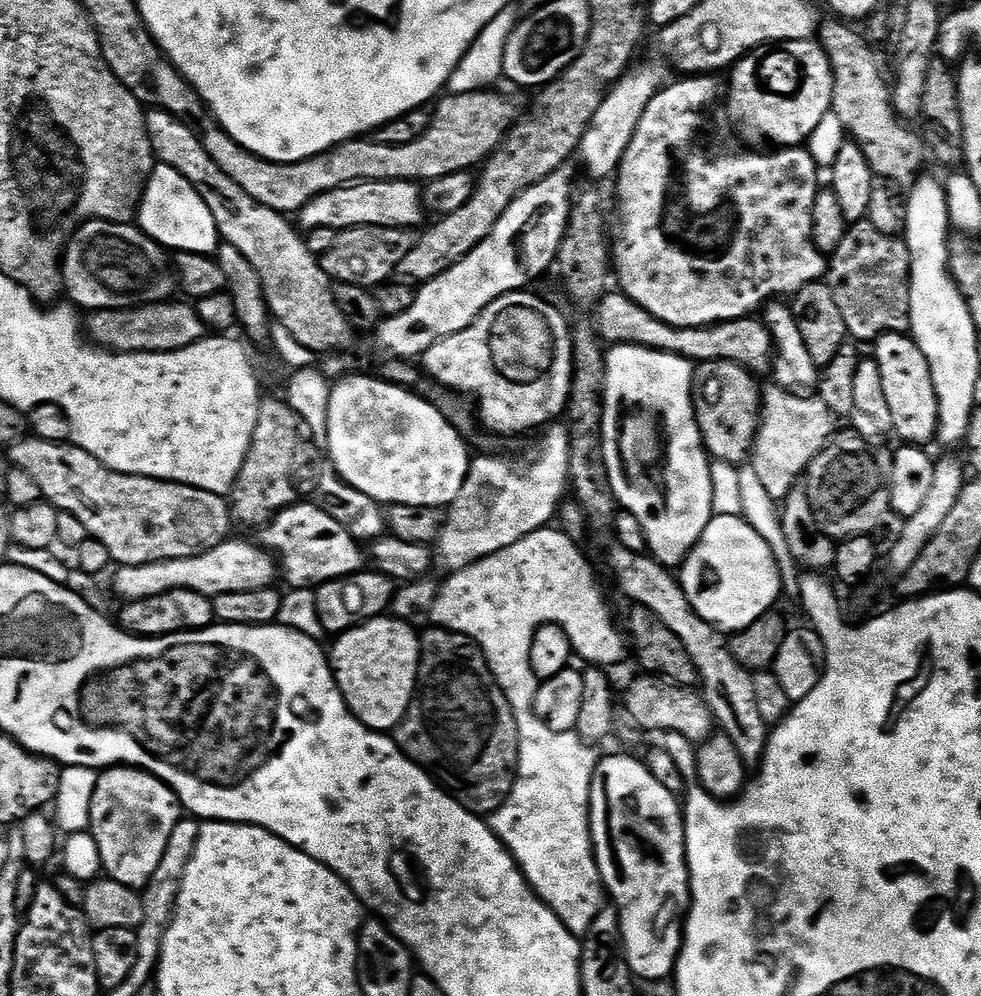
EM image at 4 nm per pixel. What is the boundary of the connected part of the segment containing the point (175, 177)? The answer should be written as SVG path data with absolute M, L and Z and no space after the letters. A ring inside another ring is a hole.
M161 163L153 168L148 185L144 188L144 196L140 199L138 227L161 248L173 253L193 252L212 256L222 243L214 214L210 214L210 206L202 202L196 187L186 178L182 178L182 174L174 170L174 166Z

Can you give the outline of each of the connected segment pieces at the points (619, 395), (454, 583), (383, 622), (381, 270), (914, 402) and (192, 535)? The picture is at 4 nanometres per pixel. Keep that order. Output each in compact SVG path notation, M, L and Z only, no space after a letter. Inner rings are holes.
M618 344L607 349L604 357L604 417L600 425L602 426L602 438L604 439L604 457L608 467L608 477L610 486L616 495L616 503L621 509L634 518L638 518L638 526L642 526L642 534L648 543L647 551L653 560L663 564L669 570L679 569L684 563L684 559L690 554L690 550L700 541L706 526L713 518L712 503L714 502L714 490L710 482L710 457L704 451L704 439L700 436L698 422L694 414L692 405L692 378L694 375L693 361L675 356L669 352L659 352L650 350L642 346L633 344Z
M556 526L543 528L534 534L526 534L526 538L522 538L522 542L514 542L514 546L506 546L506 550L498 550L498 554L490 554L460 572L451 573L447 577L448 581L445 584L441 583L439 585L430 609L430 617L432 616L431 623L435 627L449 628L452 632L466 634L482 649L485 658L488 660L490 670L494 674L497 684L499 684L499 688L506 695L506 700L514 710L515 724L518 726L518 738L520 739L520 762L516 766L516 781L506 798L506 802L502 802L502 806L498 806L498 810L487 817L486 823L492 829L492 833L502 841L505 850L516 859L517 866L524 871L528 885L536 892L541 902L546 906L550 906L550 910L554 910L554 914L564 923L566 930L570 930L577 938L583 938L587 936L590 926L594 922L594 918L598 918L600 909L605 907L606 904L606 889L600 879L600 871L596 865L596 854L592 847L592 825L588 804L592 797L592 779L594 778L594 770L598 763L598 755L596 756L597 749L593 745L587 744L575 731L559 732L558 730L550 730L538 718L534 710L534 698L537 696L540 681L534 674L533 667L530 666L530 646L532 645L534 634L539 628L544 624L557 624L570 638L572 645L575 646L574 652L577 657L581 656L588 664L601 664L602 667L608 668L611 664L616 664L623 658L624 644L626 648L626 636L623 631L620 633L616 629L616 624L612 621L612 612L608 609L608 604L604 601L604 596L600 593L599 586L596 585L596 576L592 573L592 568L588 565L587 558L580 553L580 548L576 544L579 543L573 537ZM580 628L584 628L584 644L580 644Z
M391 614L367 620L349 632L341 632L335 637L330 648L330 663L338 690L346 702L348 710L374 732L391 733L402 722L406 710L416 692L416 679L420 669L420 638L417 629L412 629L409 621Z
M386 226L346 228L337 231L334 246L319 257L319 262L329 281L372 290L395 277L398 262L402 262L402 258L410 254L416 241L417 237L407 228Z
M887 332L874 342L874 359L882 374L882 391L886 394L886 402L890 405L892 431L908 446L924 446L936 434L938 418L938 398L934 394L934 378L930 374L930 366L926 362L926 354L918 350L916 341L911 335L903 332Z
M25 438L7 449L8 464L18 470L26 470L38 490L42 490L44 500L53 504L61 512L73 515L82 522L91 539L102 542L110 550L110 558L120 566L142 566L154 562L166 562L178 558L194 558L214 550L222 541L233 535L234 517L225 497L198 490L194 486L176 484L172 480L155 480L134 474L122 474L106 467L94 454L82 450L71 442L55 444L35 438Z

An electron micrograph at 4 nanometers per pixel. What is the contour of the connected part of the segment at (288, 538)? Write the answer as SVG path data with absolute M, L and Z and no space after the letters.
M297 502L289 508L284 508L275 518L263 528L259 529L259 543L278 561L279 571L289 580L291 587L315 589L317 586L340 580L344 576L353 576L361 571L366 564L366 552L362 549L361 541L355 540L352 535L342 526L342 522L334 522L326 510L322 510L315 502Z

